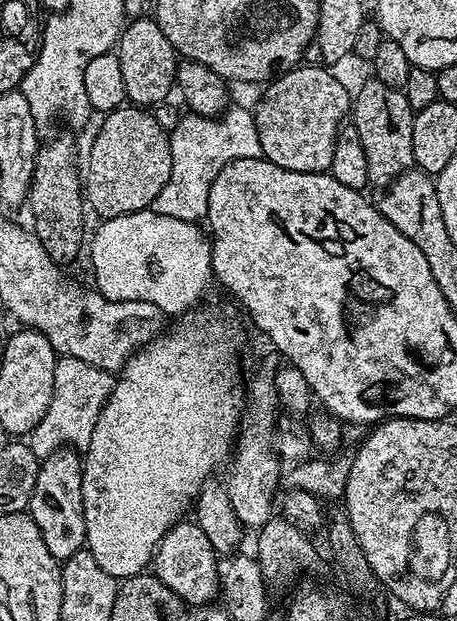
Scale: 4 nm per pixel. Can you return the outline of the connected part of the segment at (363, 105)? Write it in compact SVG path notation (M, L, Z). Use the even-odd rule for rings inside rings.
M370 77L352 99L352 125L360 133L364 157L368 157L368 177L373 186L385 189L397 175L414 167L412 153L412 121L414 110L408 105L401 89L384 85Z

